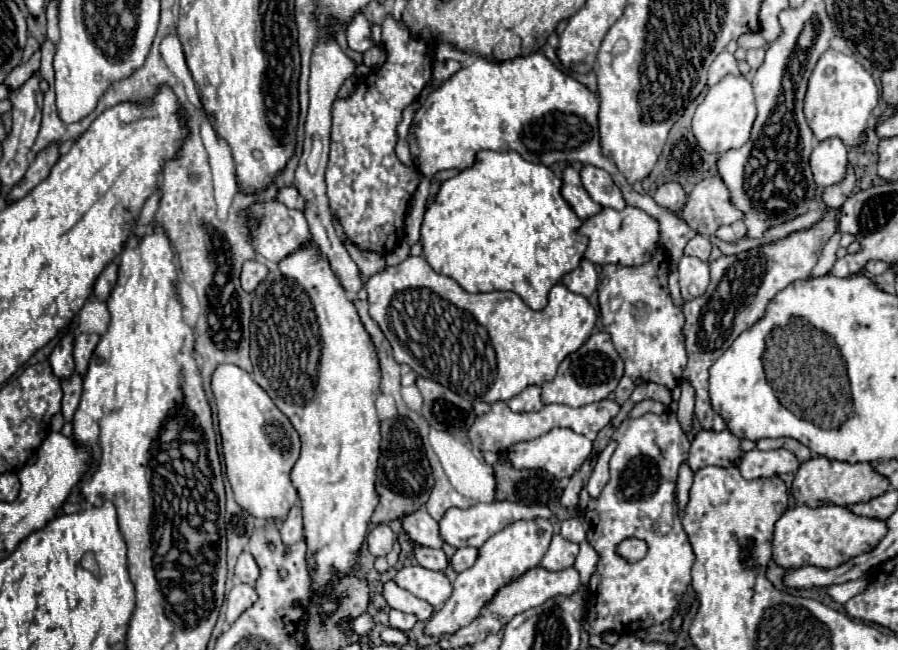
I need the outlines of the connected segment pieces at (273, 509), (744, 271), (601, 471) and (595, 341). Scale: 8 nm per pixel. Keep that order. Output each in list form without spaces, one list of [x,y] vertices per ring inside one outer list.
[[[219,364],[213,370],[211,390],[217,406],[225,474],[235,502],[255,518],[283,520],[297,502],[297,490],[289,478],[301,448],[297,430],[249,372],[235,364]]]
[[[839,210],[829,212],[823,216],[821,222],[817,222],[813,228],[795,232],[787,236],[785,240],[765,244],[761,248],[753,248],[749,252],[741,252],[737,256],[721,256],[719,260],[711,262],[711,282],[703,296],[695,300],[687,300],[683,304],[685,314],[685,346],[687,346],[687,368],[683,372],[683,378],[689,378],[697,396],[695,396],[695,418],[705,430],[725,430],[723,418],[711,408],[709,402],[709,368],[711,364],[733,344],[733,340],[747,330],[747,312],[751,306],[751,300],[755,300],[757,292],[763,290],[765,296],[773,296],[775,290],[781,292],[787,284],[807,278],[817,264],[817,258],[821,256],[823,246],[837,230],[837,218]]]
[[[609,440],[609,444],[599,452],[597,462],[593,466],[593,472],[587,480],[587,490],[591,496],[599,496],[601,488],[607,484],[607,480],[609,480],[609,458],[615,452],[615,448],[617,448],[617,442]]]
[[[595,332],[577,352],[569,354],[559,364],[557,376],[541,386],[541,400],[543,404],[567,404],[579,408],[607,398],[617,388],[621,376],[623,376],[623,360],[613,348],[611,336],[607,332]]]

